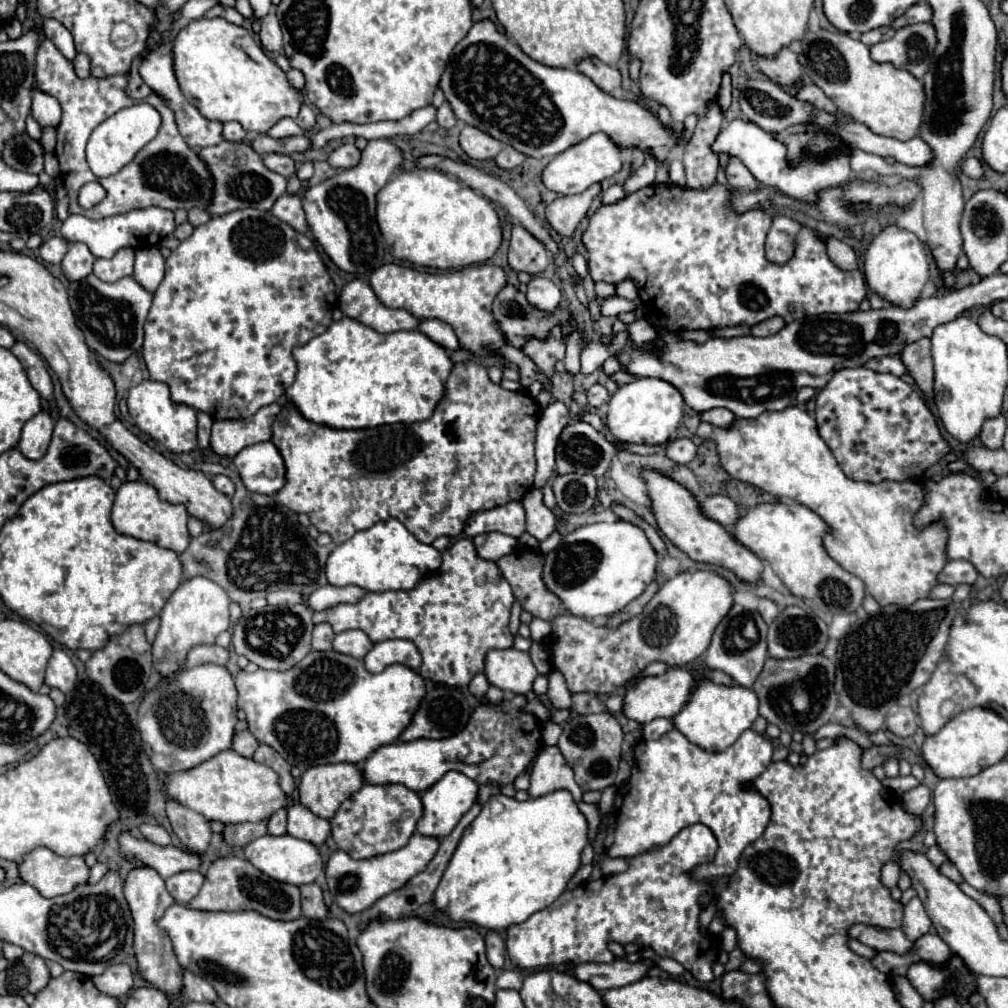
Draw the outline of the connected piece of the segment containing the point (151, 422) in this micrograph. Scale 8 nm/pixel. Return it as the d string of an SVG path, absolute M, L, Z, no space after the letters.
M144 380L128 392L128 410L136 426L150 438L162 442L170 452L192 452L198 446L196 438L196 410L184 404L174 404L170 400L170 390L162 382Z

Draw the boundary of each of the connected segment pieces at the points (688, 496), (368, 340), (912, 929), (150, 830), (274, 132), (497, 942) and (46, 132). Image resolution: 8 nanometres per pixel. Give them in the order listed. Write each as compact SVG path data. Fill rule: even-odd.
M650 468L642 470L642 480L648 488L650 510L656 516L658 528L676 548L686 552L696 562L708 562L708 564L728 568L740 580L756 582L760 578L760 574L762 574L760 558L754 552L750 552L744 544L740 544L724 526L720 526L716 520L704 516L700 502L696 500L696 496L688 488L680 486L670 476L656 472L656 470L650 470Z
M344 316L334 322L324 334L310 342L296 346L292 356L298 364L294 384L286 390L288 400L302 412L304 418L330 428L374 428L396 422L422 422L428 420L446 394L446 380L452 372L452 360L440 344L430 340L418 330L400 330L380 334L354 318Z
M912 898L904 908L904 920L902 920L902 932L914 942L916 938L924 936L930 930L932 922L918 898Z
M142 824L140 825L140 832L142 832L150 842L154 842L154 844L162 844L162 846L166 846L166 844L170 844L170 842L172 842L170 834L168 834L162 826Z
M282 118L276 126L272 126L268 130L268 136L272 136L272 138L288 138L288 136L306 136L306 132L292 118Z
M488 930L486 934L486 954L488 954L488 962L500 970L504 966L504 952L506 952L506 946L504 946L504 938L500 932L496 930Z
M52 126L42 128L40 144L44 146L44 150L46 150L46 152L54 152L56 146L56 128L53 128Z

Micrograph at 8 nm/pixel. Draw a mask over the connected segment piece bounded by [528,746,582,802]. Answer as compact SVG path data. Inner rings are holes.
M542 746L540 754L536 758L536 764L530 774L530 798L544 796L554 790L568 790L572 792L574 800L578 802L582 798L582 790L574 780L574 770L568 766L566 758L562 756L558 746Z

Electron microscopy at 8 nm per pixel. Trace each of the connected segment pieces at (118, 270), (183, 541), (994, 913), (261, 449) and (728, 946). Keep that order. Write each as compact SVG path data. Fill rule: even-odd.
M122 248L110 260L98 258L94 266L94 274L104 282L116 282L124 276L132 276L132 272L134 272L134 250L132 248Z
M144 480L136 482L124 482L114 500L112 508L112 524L120 534L154 542L162 548L174 550L176 554L182 554L190 546L190 534L188 534L188 512L184 504L170 504L160 500L158 490Z
M962 882L962 884L960 884L960 890L964 890L964 894L968 894L972 900L980 902L980 906L984 908L984 912L994 920L994 924L996 924L996 926L1000 926L1000 924L1002 924L1002 910L1000 910L1000 902L998 902L996 898L992 898L992 896L988 896L988 894L978 892L976 888L972 888L972 886L970 886L970 884L966 884L966 882Z
M272 442L246 446L232 460L248 490L274 494L284 486L284 462Z
M726 926L722 930L722 934L720 934L720 946L722 946L724 952L730 952L736 946L736 930L734 928Z

